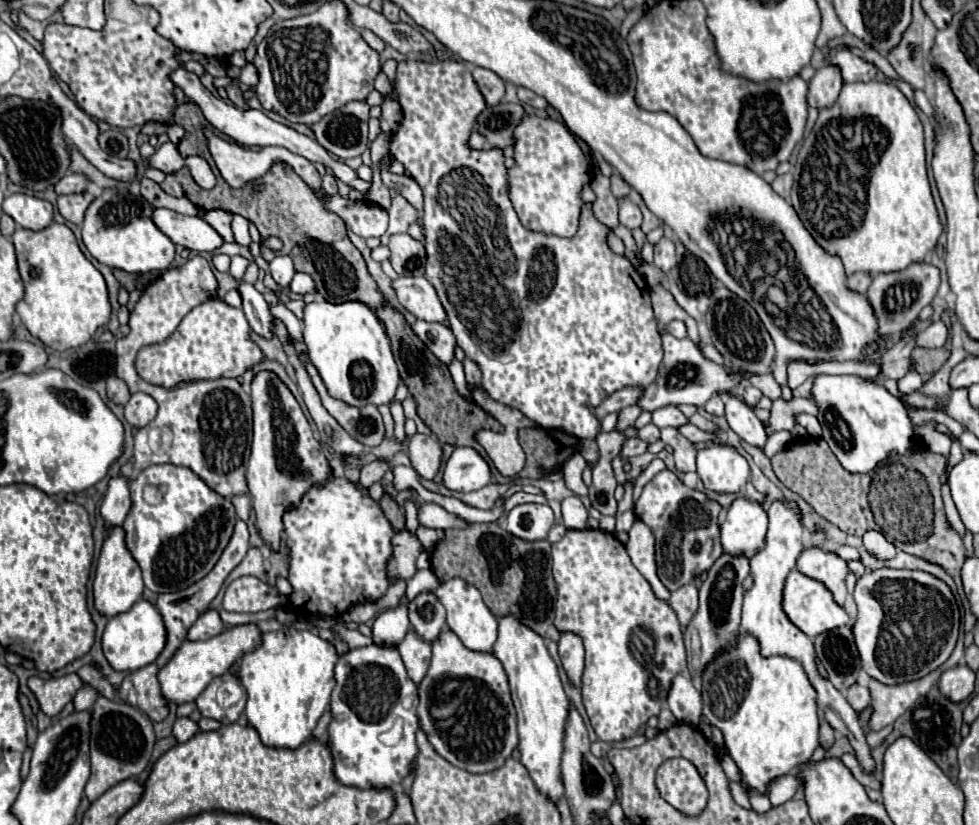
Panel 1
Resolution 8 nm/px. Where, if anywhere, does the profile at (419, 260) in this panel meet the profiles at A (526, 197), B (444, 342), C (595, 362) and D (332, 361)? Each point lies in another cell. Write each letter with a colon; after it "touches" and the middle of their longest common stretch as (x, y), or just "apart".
A: apart
B: apart
C: touches (426, 259)
D: apart

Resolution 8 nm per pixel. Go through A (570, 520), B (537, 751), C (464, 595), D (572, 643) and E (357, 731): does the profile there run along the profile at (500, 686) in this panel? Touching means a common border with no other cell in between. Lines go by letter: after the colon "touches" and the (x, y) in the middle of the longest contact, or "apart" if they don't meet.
A: apart
B: touches (510, 696)
C: touches (465, 645)
D: apart
E: touches (417, 705)

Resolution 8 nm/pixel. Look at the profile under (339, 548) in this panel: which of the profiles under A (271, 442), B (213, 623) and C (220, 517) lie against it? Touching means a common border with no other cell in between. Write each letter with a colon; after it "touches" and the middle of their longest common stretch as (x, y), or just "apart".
A: touches (301, 501)
B: apart
C: apart

